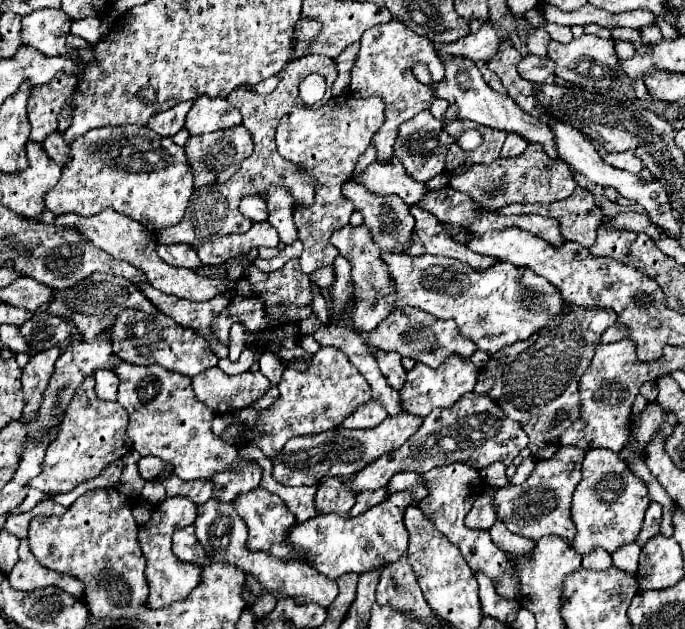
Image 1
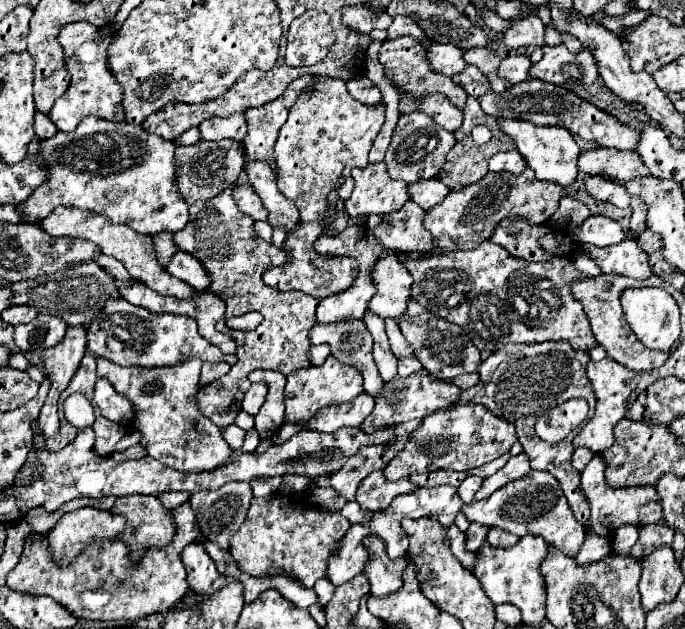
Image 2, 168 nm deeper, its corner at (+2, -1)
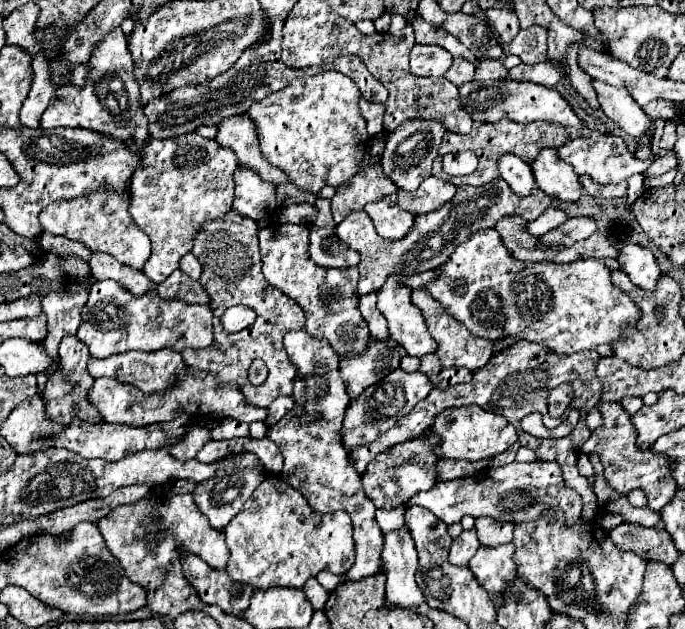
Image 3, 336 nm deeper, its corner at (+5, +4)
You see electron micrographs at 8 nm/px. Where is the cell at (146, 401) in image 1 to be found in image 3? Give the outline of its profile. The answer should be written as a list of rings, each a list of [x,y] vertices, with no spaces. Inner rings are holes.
[[[164,348],[164,350],[156,350],[156,352],[134,350],[134,352],[114,354],[108,358],[90,358],[88,360],[88,372],[92,378],[102,378],[102,376],[116,378],[118,382],[132,384],[132,386],[140,388],[142,392],[152,394],[152,392],[168,390],[176,382],[176,376],[180,372],[184,372],[184,362],[182,362],[180,352],[176,352],[172,348]]]

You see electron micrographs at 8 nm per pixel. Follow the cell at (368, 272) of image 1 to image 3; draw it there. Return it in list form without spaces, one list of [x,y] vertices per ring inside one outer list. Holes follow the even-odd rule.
[[[390,276],[388,284],[378,292],[378,308],[388,320],[390,338],[394,338],[408,356],[426,356],[436,352],[436,340],[430,336],[422,310],[412,304],[408,288],[396,284],[398,276]]]

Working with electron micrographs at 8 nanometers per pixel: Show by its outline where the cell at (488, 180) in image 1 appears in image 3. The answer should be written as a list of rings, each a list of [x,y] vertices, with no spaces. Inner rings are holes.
[[[500,178],[484,186],[460,186],[456,192],[456,200],[452,200],[452,204],[436,212],[416,216],[414,226],[402,240],[388,240],[378,236],[366,212],[352,212],[348,218],[344,218],[344,222],[336,226],[336,234],[338,238],[346,240],[346,244],[352,250],[356,250],[362,258],[358,264],[358,270],[360,270],[358,296],[362,296],[362,294],[378,292],[386,284],[388,276],[392,274],[412,276],[412,274],[420,274],[420,272],[442,266],[444,262],[448,262],[456,246],[470,240],[472,234],[476,234],[480,228],[494,228],[496,222],[504,216],[522,216],[524,220],[536,220],[550,206],[550,202],[552,198],[540,192],[540,188],[534,188],[532,196],[520,198]]]

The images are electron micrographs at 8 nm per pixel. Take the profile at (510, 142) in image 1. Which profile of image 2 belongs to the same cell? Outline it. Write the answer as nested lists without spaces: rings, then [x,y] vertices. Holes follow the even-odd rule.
[[[513,149],[505,153],[497,153],[495,157],[489,159],[489,171],[509,171],[509,173],[521,173],[527,167],[523,161],[523,155]]]

